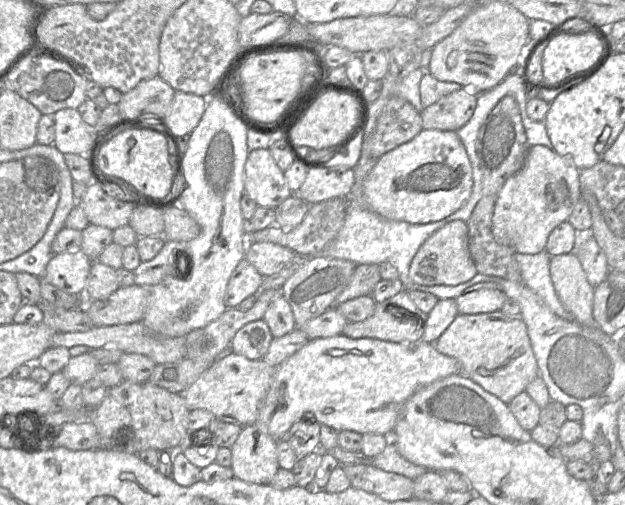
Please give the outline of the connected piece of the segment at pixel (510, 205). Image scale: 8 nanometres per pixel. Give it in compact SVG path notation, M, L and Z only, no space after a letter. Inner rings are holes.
M535 145L528 149L522 168L502 186L492 216L495 240L520 254L538 254L545 251L552 230L568 221L581 198L580 170L570 157Z

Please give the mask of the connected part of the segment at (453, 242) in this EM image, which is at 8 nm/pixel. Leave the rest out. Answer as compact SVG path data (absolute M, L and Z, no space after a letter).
M461 220L449 222L426 239L409 268L409 278L423 286L458 285L471 280L477 273L468 247L468 227Z

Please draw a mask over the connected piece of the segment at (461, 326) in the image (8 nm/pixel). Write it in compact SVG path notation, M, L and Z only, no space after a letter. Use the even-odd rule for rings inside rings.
M501 310L491 313L458 314L452 324L435 341L434 346L440 353L458 360L462 375L507 405L517 395L525 392L527 385L540 375L525 322L522 319L509 317Z

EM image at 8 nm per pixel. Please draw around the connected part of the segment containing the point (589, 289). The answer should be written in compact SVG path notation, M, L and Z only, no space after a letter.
M576 253L551 256L550 276L561 303L572 313L574 320L586 327L597 327L593 318L594 287L587 280Z

